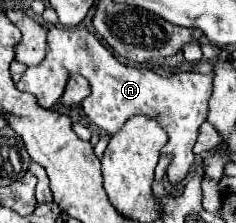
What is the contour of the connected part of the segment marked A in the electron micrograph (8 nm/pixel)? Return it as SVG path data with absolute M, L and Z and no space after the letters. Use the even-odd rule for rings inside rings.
M51 27L47 33L47 55L37 67L27 67L21 81L16 83L19 91L31 93L41 107L53 109L61 99L69 75L81 73L93 85L91 95L81 102L83 112L97 127L109 131L111 135L133 115L149 115L159 121L159 125L169 135L169 143L163 147L163 155L173 155L167 169L167 181L177 187L191 171L193 165L193 145L199 133L199 125L207 117L207 101L213 91L215 73L183 73L176 71L169 77L161 77L145 67L129 67L119 63L109 49L105 49L93 33L87 29L63 29Z

